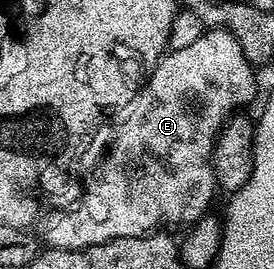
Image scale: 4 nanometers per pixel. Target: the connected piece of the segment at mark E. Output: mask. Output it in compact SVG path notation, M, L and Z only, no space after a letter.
M223 28L206 30L184 49L167 51L142 89L117 113L118 125L114 128L110 149L98 164L102 176L96 177L87 188L85 185L80 202L69 210L47 211L47 216L45 213L37 221L36 232L41 243L46 248L80 250L125 236L146 236L159 229L169 229L169 224L197 224L211 211L210 199L216 193L214 167L210 164L214 143L227 120L245 109L242 108L245 104L253 102L258 92L254 72L255 65L244 58L240 42Z

